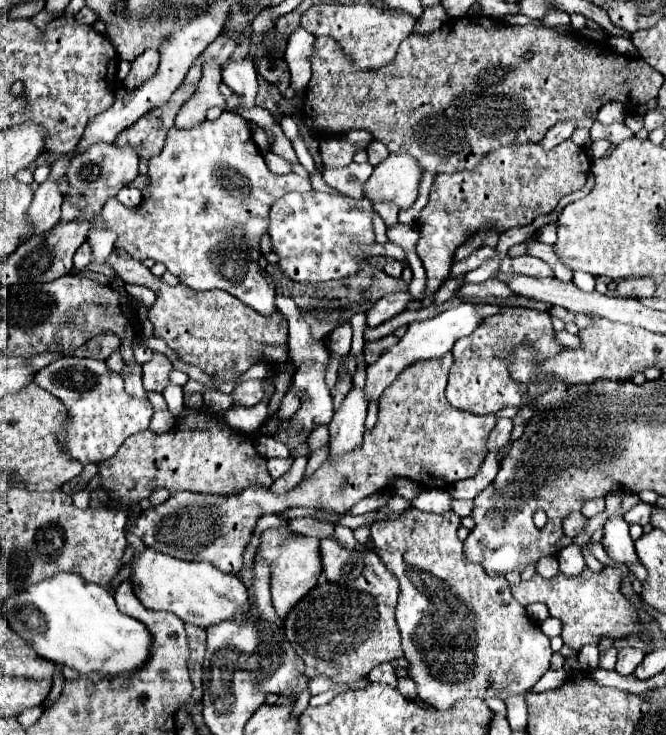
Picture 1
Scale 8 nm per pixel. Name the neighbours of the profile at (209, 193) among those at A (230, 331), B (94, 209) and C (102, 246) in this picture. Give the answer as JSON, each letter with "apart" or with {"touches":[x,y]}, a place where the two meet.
{"A":{"touches":[230,294]},"B":{"touches":[103,205]},"C":{"touches":[112,230]}}

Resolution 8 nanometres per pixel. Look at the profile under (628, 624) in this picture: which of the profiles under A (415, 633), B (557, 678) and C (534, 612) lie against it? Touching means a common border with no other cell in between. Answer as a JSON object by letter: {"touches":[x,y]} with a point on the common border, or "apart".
{"A":{"touches":[514,597]},"B":"apart","C":{"touches":[542,604]}}

